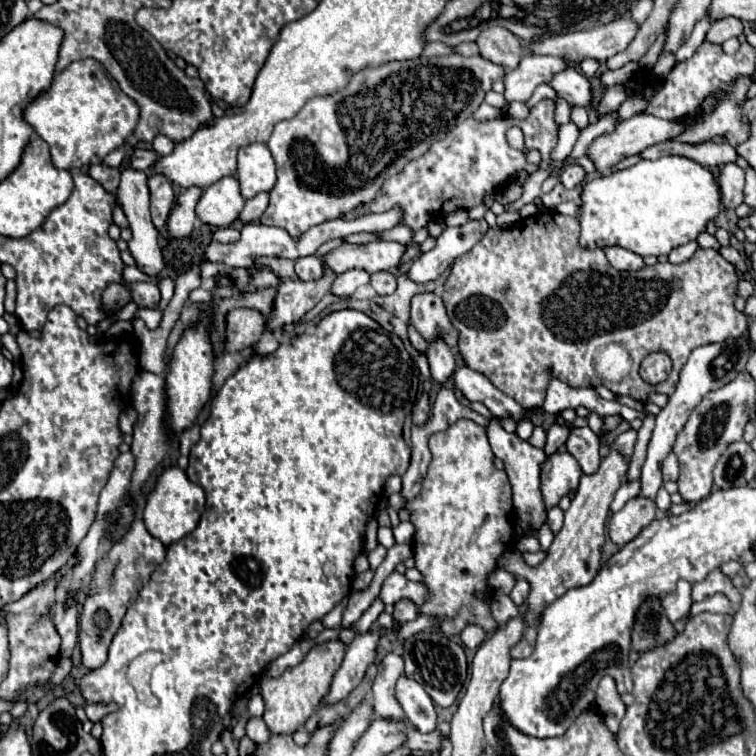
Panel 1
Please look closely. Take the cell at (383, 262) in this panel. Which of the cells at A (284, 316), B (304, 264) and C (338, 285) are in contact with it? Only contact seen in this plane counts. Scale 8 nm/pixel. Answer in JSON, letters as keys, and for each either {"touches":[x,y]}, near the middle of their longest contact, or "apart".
{"A":{"touches":[330,270]},"B":{"touches":[321,262]},"C":{"touches":[354,268]}}

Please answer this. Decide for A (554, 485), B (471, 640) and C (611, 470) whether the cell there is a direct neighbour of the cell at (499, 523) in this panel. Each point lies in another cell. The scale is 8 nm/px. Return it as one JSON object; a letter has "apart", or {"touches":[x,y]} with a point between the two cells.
{"A":"apart","B":{"touches":[476,624]},"C":{"touches":[501,554]}}

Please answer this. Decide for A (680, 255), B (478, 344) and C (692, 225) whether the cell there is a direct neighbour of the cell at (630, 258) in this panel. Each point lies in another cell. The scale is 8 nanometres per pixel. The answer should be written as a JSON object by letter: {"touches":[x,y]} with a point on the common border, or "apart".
{"A":"apart","B":{"touches":[617,268]},"C":{"touches":[626,250]}}

